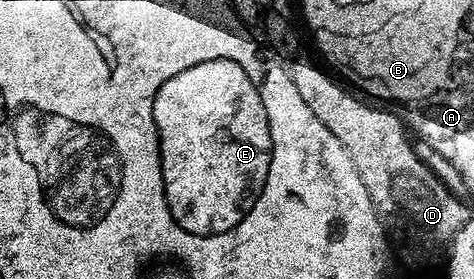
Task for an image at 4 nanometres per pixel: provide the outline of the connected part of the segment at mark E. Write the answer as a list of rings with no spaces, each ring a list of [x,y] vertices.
[[[206,56],[206,60],[194,60],[194,64],[178,68],[178,72],[170,72],[170,76],[166,76],[166,80],[154,88],[154,96],[150,96],[150,132],[154,132],[158,184],[162,184],[162,204],[166,204],[170,224],[174,224],[178,232],[194,236],[194,240],[214,240],[214,236],[230,236],[230,232],[238,232],[238,228],[250,220],[250,212],[258,208],[258,200],[262,200],[262,192],[266,192],[266,184],[270,184],[270,172],[274,172],[274,124],[270,124],[270,108],[266,108],[266,100],[262,100],[258,80],[246,72],[246,64],[242,64],[242,60],[234,60],[234,56]]]

